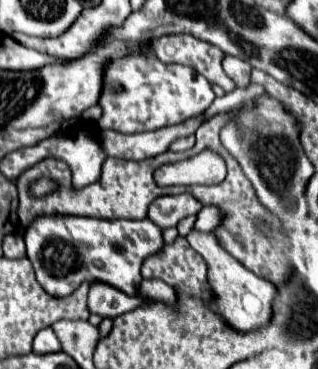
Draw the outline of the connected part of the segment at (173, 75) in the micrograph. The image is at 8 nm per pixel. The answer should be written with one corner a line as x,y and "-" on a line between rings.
131,55
111,61
105,69
99,129
113,129
119,133
155,131
161,127
183,123
189,117
201,115
215,99
211,83
187,65
165,65
153,55

